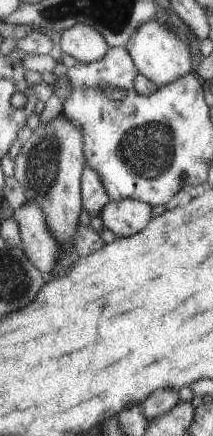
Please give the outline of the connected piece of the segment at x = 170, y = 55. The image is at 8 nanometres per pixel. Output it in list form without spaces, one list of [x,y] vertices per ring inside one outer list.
[[[155,19],[146,21],[135,31],[133,37],[129,40],[127,49],[132,54],[140,73],[153,80],[159,87],[173,83],[194,70],[191,51],[187,47],[187,43],[183,43],[173,29],[161,25]]]

